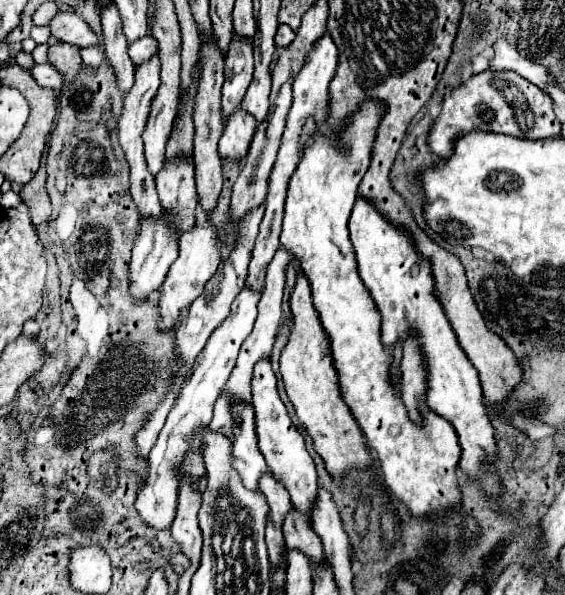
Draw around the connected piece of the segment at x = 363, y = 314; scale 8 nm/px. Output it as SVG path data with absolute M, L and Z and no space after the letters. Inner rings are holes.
M381 102L361 104L343 130L345 150L333 148L331 134L315 138L309 150L305 150L289 180L281 246L295 256L311 284L315 310L331 342L341 396L365 432L369 446L377 450L389 490L399 496L413 516L425 516L429 510L457 510L461 506L455 472L461 456L457 432L445 418L433 414L425 400L417 404L421 422L417 424L409 418L401 390L391 378L393 356L381 344L381 312L359 278L355 250L347 230L347 220L357 200L359 182L371 160L373 136L383 112L385 106Z

